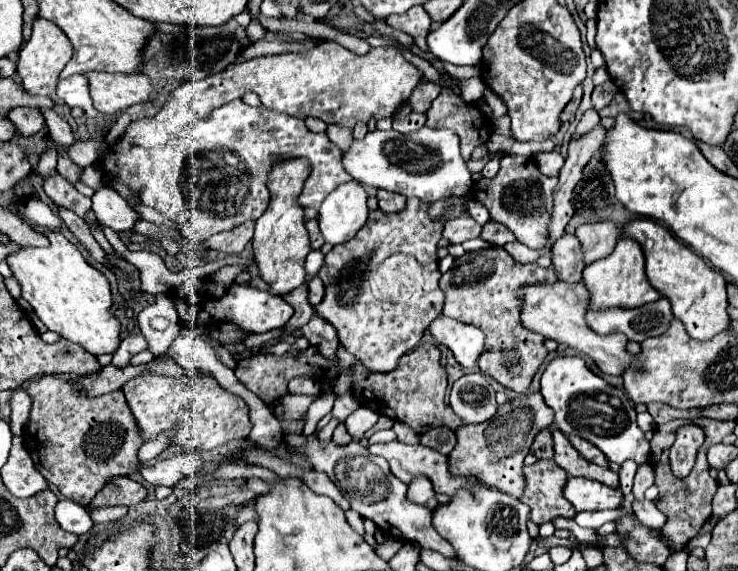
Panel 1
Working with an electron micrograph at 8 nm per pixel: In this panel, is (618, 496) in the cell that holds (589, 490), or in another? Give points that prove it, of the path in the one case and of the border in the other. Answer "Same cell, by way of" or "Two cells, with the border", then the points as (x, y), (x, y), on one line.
Same cell, by way of (611, 501)

